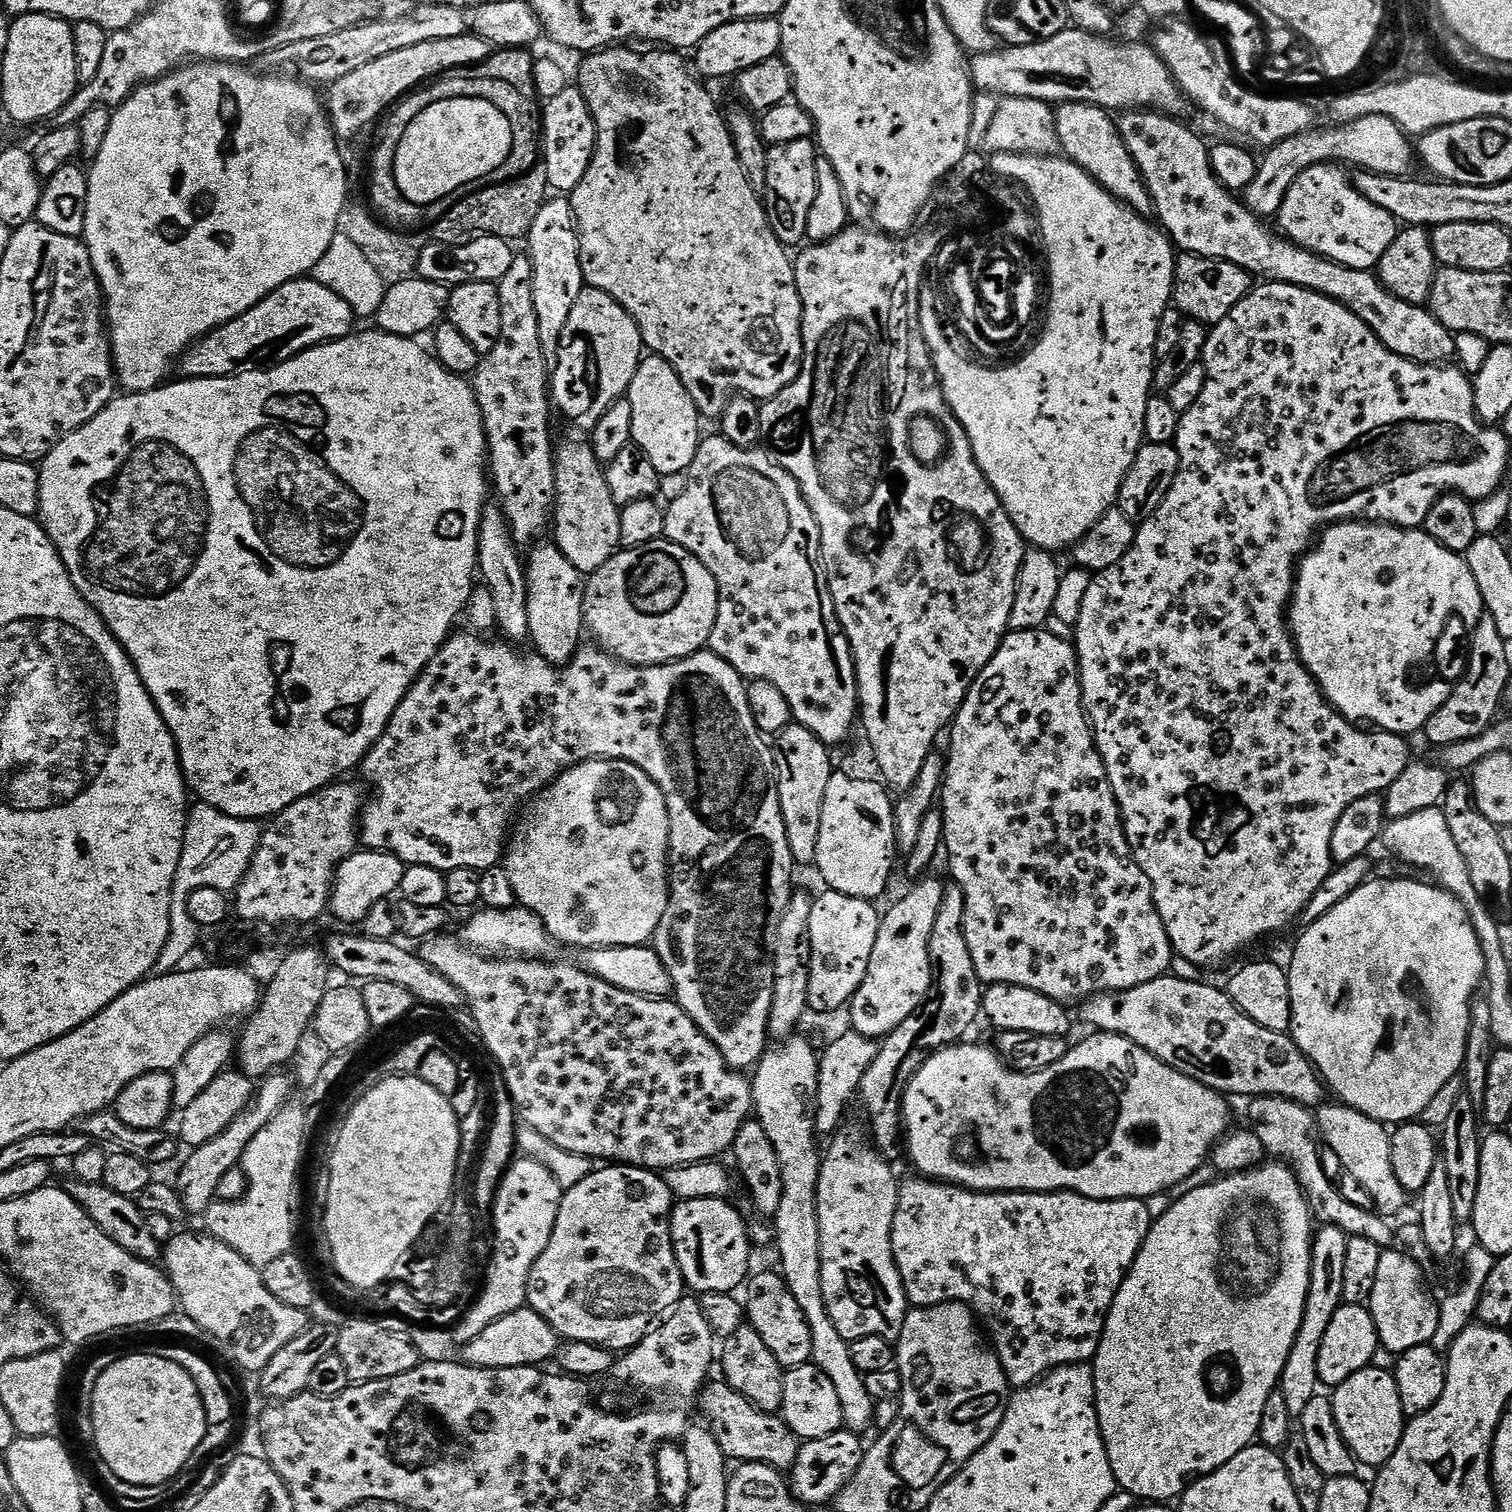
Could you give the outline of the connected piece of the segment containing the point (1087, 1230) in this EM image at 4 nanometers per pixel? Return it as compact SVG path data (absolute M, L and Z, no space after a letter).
M915 1179L900 1184L900 1197L892 1227L892 1249L909 1305L912 1308L928 1308L932 1304L953 1302L968 1305L982 1325L996 1357L1000 1359L1004 1373L1008 1375L1009 1385L1016 1390L1036 1383L1055 1368L1091 1362L1100 1345L1104 1319L1112 1309L1122 1282L1132 1269L1132 1263L1135 1262L1144 1239L1148 1237L1148 1229L1152 1227L1154 1217L1149 1214L1147 1203L1140 1198L1089 1198L1079 1196L1076 1192L978 1192L939 1180Z

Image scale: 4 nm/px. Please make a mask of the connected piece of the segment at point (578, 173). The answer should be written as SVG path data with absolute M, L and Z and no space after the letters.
M569 86L562 90L557 97L550 98L543 105L544 135L542 137L542 167L546 170L548 187L556 194L570 194L582 182L582 174L592 161L592 155L596 149L596 123L590 114L590 106L586 98L580 93L579 87Z

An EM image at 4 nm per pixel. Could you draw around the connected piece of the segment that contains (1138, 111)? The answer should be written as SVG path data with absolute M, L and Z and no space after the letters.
M1133 108L1125 111L1121 116L1124 117L1119 117L1118 120L1120 137L1122 142L1126 142L1126 150L1130 150L1138 170L1144 175L1144 185L1148 187L1148 192L1152 195L1155 219L1181 253L1234 262L1234 266L1246 270L1253 277L1263 278L1268 282L1302 286L1306 290L1314 290L1326 298L1334 298L1336 302L1346 306L1354 314L1358 314L1358 318L1362 318L1362 322L1366 322L1366 326L1370 326L1374 330L1374 334L1380 339L1382 346L1386 346L1391 352L1402 358L1412 360L1415 364L1443 365L1455 357L1455 335L1449 332L1446 326L1442 326L1442 322L1438 322L1438 318L1434 318L1427 307L1402 302L1402 298L1398 298L1390 290L1386 290L1386 286L1375 271L1342 266L1316 252L1301 248L1299 244L1295 244L1275 231L1272 233L1264 225L1267 223L1261 217L1252 213L1243 202L1218 182L1218 178L1212 172L1212 163L1208 157L1209 145L1207 143L1204 145L1183 124L1185 122L1183 119L1166 116L1159 110L1147 108Z

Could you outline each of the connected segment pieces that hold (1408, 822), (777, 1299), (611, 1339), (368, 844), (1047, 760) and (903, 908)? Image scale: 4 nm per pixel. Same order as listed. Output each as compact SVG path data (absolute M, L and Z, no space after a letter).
M1439 805L1427 807L1426 810L1420 810L1406 818L1387 821L1381 832L1380 844L1404 863L1429 870L1439 887L1444 887L1462 902L1468 917L1471 918L1475 933L1478 935L1479 944L1482 946L1485 985L1489 987L1495 984L1496 972L1500 976L1508 975L1510 964L1506 958L1498 924L1492 916L1494 914L1477 894L1474 884L1470 880L1466 862L1463 861L1462 854L1459 853L1458 846L1451 837L1450 826L1447 825L1443 807Z
M779 1271L760 1272L751 1277L746 1299L747 1323L770 1346L774 1358L778 1358L781 1368L787 1370L809 1363L812 1359L812 1335L806 1322L806 1314L802 1306L790 1294L788 1283Z
M631 1166L597 1167L586 1179L578 1182L578 1186L567 1189L563 1193L550 1242L544 1253L538 1258L538 1262L534 1262L534 1266L530 1270L527 1307L533 1308L538 1315L546 1318L546 1322L556 1331L557 1336L568 1342L577 1340L587 1344L596 1344L598 1347L609 1349L616 1354L623 1354L641 1344L650 1335L653 1328L657 1327L681 1303L680 1295L686 1292L684 1275L680 1273L678 1258L674 1254L672 1245L673 1207L674 1197L668 1188L668 1181L663 1175L647 1168Z
M469 635L449 636L447 642L436 651L434 658L430 658L420 677L413 682L398 710L394 710L382 738L378 738L378 742L374 742L374 746L365 754L362 769L365 778L372 783L373 792L372 796L370 792L370 799L365 803L358 821L359 843L374 852L394 854L406 866L434 866L445 874L459 868L494 868L501 863L510 839L510 829L522 806L543 792L560 773L584 760L625 760L638 766L655 784L659 784L666 798L670 822L670 891L666 914L662 914L662 922L658 922L654 937L656 953L670 974L676 1003L682 1010L686 1010L686 1014L690 1014L702 1034L706 1034L706 1038L718 1046L724 1061L737 1070L755 1069L770 1044L768 1019L774 998L774 938L778 938L782 910L786 910L794 891L794 861L790 854L790 842L786 838L786 826L782 822L776 753L754 722L744 677L711 650L695 652L685 660L674 660L670 664L626 664L599 646L581 646L568 664L557 666L535 651L528 650L523 656L518 649L511 648L516 647L511 643L503 644L500 640L485 638L483 635Z
M1043 626L1009 631L998 646L994 658L990 658L988 665L970 686L959 714L950 725L952 745L946 751L944 782L938 797L938 807L944 813L942 848L945 853L948 851L951 879L962 890L966 902L966 946L970 946L970 958L974 958L974 970L981 985L1026 986L1030 990L1038 990L1038 994L1046 994L1046 998L1061 1002L1083 1002L1089 996L1102 992L1125 992L1127 988L1137 988L1165 975L1171 969L1168 967L1174 961L1174 953L1152 897L1150 878L1146 878L1132 856L1132 847L1128 845L1124 833L1124 821L1120 818L1120 805L1116 803L1100 752L1096 749L1096 738L1084 710L1080 689L1080 661L1076 659L1076 649L1069 641L1067 644L1062 637L1047 630Z
M921 879L892 909L880 917L878 938L874 938L874 954L870 954L870 966L862 986L852 995L851 1027L863 1036L883 1038L893 1032L917 1008L921 1008L932 990L932 967L930 966L930 934L934 930L934 920L938 918L938 906L942 906L944 884L941 881Z

